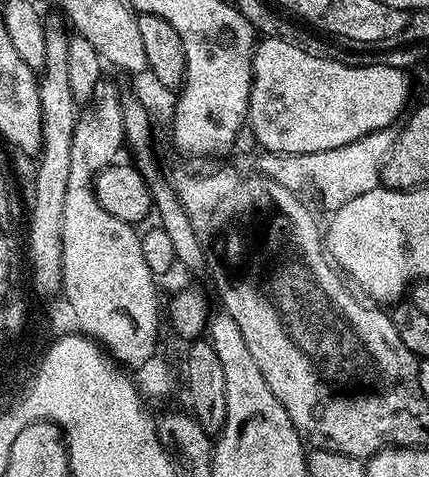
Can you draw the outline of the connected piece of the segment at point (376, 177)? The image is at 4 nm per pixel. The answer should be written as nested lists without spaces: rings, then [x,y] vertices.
[[[384,128],[375,130],[374,133],[351,142],[350,145],[339,146],[338,149],[322,153],[288,155],[262,151],[253,158],[253,170],[292,190],[297,190],[298,185],[305,180],[309,181],[318,192],[326,210],[333,212],[346,205],[347,201],[352,201],[379,186],[384,163],[392,152],[395,136],[393,128]]]

